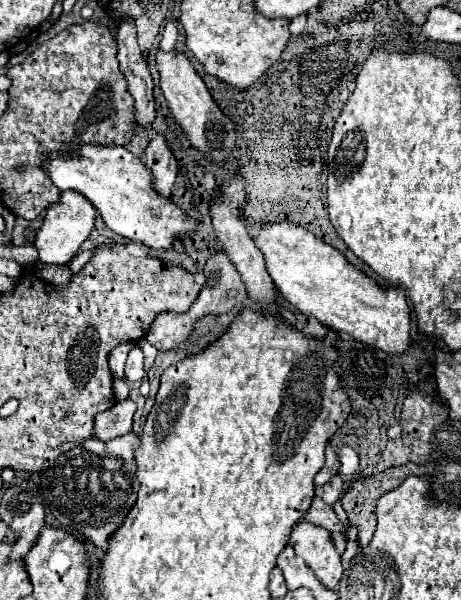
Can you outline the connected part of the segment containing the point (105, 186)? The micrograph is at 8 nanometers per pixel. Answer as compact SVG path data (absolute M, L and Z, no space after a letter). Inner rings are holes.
M82 144L80 146L80 160L64 160L64 162L58 162L62 156L58 154L56 158L48 158L42 168L44 172L48 174L48 178L54 182L54 186L58 186L60 190L76 190L80 192L82 196L86 196L92 206L100 212L104 224L120 234L120 236L126 236L128 240L134 240L134 242L142 242L150 248L158 248L158 250L164 250L164 248L170 248L172 242L176 238L180 238L182 234L188 234L196 228L196 224L192 220L188 220L188 216L176 206L172 204L170 200L166 198L160 198L154 190L152 190L152 174L150 170L144 166L144 162L134 156L132 152L128 152L124 146L98 146L98 144Z

